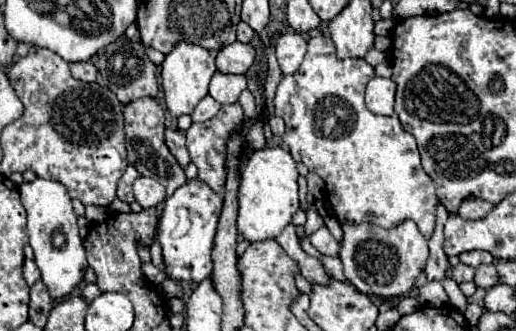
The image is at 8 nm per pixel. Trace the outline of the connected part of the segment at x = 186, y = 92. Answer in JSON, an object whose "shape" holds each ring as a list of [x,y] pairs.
{"shape":[[[178,42],[164,58],[162,62],[162,88],[164,88],[164,98],[168,110],[178,118],[182,114],[192,114],[196,104],[208,94],[208,84],[212,74],[216,72],[214,66],[214,56],[210,50],[198,46],[198,44],[188,44],[188,42]]]}

